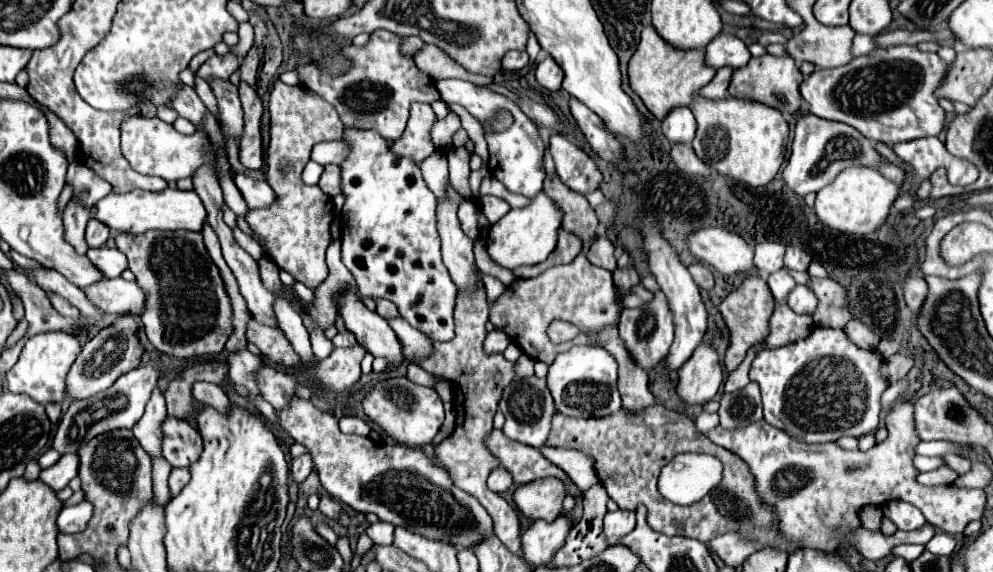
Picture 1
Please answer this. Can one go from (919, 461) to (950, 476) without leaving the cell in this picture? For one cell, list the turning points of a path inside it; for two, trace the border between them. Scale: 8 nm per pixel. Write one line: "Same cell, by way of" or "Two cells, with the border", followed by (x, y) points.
Two cells, with the border (920, 472), (934, 471), (935, 469), (942, 467), (944, 464)

